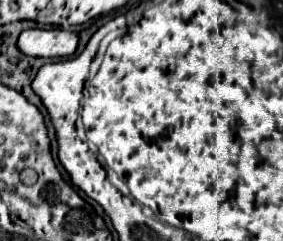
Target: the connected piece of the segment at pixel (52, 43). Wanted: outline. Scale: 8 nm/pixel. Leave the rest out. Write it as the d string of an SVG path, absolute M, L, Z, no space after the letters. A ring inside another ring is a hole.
M26 29L16 47L28 57L70 57L78 47L78 35L64 29Z

